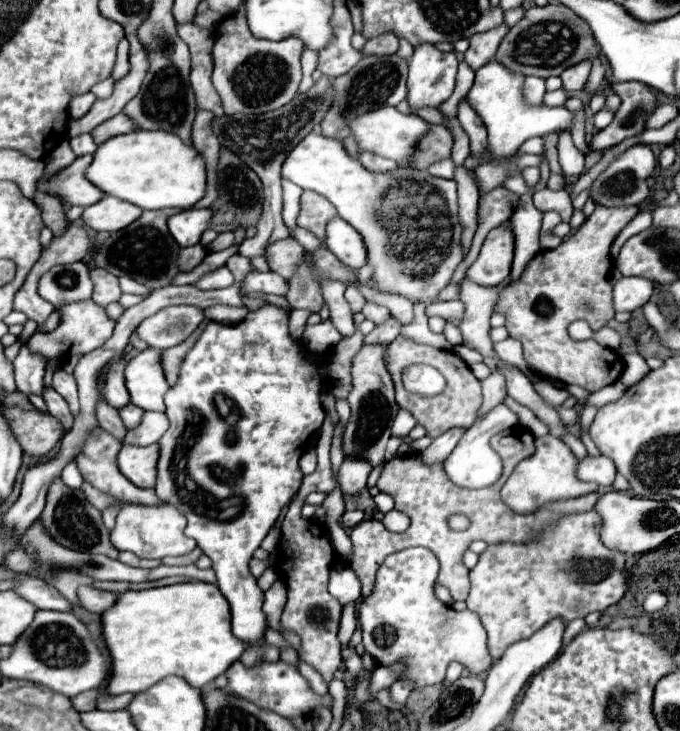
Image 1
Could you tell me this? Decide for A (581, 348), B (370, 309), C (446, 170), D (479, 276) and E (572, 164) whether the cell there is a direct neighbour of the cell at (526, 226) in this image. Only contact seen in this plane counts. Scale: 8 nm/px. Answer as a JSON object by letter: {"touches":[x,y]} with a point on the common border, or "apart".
{"A":{"touches":[526,265]},"B":"apart","C":"apart","D":{"touches":[513,248]},"E":"apart"}

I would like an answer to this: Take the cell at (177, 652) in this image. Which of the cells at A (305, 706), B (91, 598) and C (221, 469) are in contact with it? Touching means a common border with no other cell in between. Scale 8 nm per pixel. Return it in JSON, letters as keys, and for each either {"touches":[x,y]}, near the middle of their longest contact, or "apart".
{"A":{"touches":[231,664]},"B":{"touches":[110,605]},"C":{"touches":[230,619]}}

